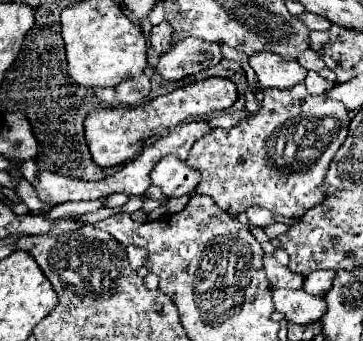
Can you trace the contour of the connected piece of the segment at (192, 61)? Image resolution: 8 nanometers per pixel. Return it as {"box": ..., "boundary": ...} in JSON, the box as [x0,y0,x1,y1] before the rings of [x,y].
{"box":[156,37,222,81],"boundary":[[[186,37],[174,43],[174,47],[160,57],[156,73],[168,81],[178,81],[188,75],[196,75],[204,69],[210,69],[220,61],[222,53],[218,43],[206,43],[196,37]]]}

